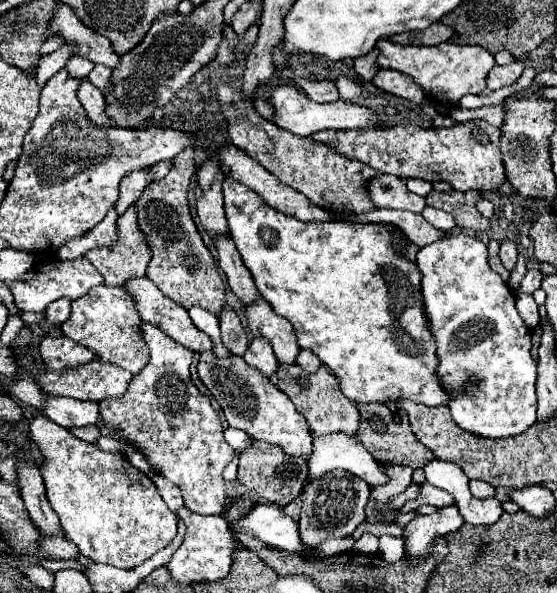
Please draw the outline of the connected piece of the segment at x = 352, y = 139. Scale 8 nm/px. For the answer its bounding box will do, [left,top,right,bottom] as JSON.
[314,119,504,191]

